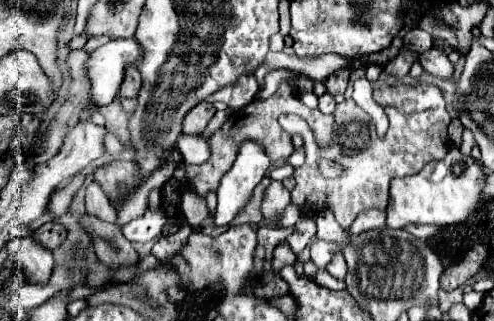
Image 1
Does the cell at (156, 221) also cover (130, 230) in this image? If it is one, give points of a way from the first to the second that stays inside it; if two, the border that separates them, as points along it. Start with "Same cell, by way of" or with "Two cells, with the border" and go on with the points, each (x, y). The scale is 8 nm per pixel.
Same cell, by way of (136, 223)

